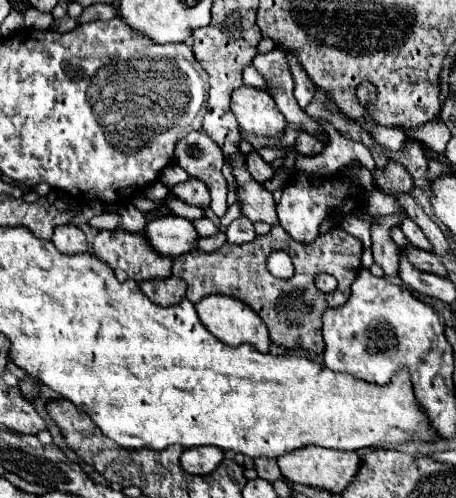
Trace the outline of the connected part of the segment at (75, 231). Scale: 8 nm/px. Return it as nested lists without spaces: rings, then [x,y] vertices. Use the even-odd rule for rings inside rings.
[[[59,225],[53,233],[53,245],[63,253],[83,253],[87,251],[85,233],[73,225]]]

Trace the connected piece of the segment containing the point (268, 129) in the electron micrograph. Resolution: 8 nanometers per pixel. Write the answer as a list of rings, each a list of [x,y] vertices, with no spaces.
[[[239,87],[231,99],[231,111],[241,129],[249,135],[281,139],[287,127],[283,113],[277,109],[271,93],[255,87]]]

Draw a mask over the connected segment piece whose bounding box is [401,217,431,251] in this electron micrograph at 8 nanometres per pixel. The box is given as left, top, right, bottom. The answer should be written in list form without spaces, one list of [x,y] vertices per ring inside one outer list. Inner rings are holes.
[[[407,217],[403,223],[401,223],[401,231],[405,233],[405,237],[411,241],[411,245],[419,247],[419,249],[425,249],[425,251],[431,251],[431,243],[427,241],[427,237],[423,235],[423,231]]]

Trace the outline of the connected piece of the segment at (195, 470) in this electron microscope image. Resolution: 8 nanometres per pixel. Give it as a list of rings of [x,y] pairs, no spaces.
[[[199,446],[185,449],[181,455],[181,467],[191,475],[207,475],[217,469],[223,459],[223,451],[215,446]]]

